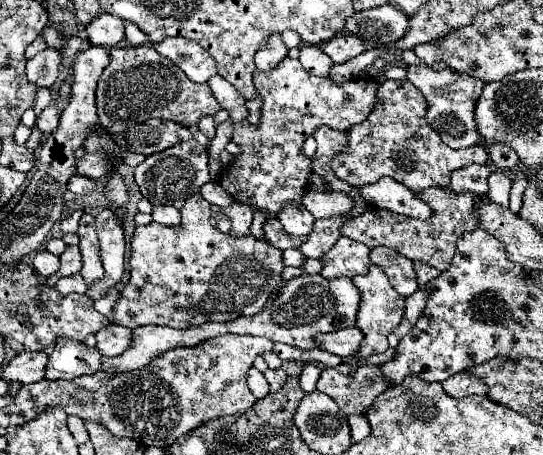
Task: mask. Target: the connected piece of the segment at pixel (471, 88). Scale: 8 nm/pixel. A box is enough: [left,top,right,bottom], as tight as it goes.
[407,65,485,149]

